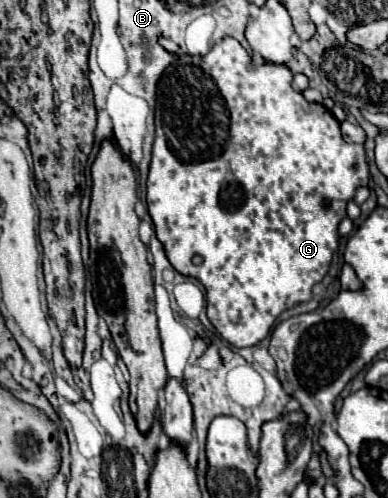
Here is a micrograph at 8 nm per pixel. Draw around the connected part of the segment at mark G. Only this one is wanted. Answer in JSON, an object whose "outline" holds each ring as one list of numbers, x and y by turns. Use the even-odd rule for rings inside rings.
{"outline":[[225,37,219,43,211,47,211,51,203,57,193,55,181,55,177,57,161,75,159,87,157,87,157,105,155,105,155,143,153,143,153,155,149,165,149,177,147,177,147,209,155,225,157,239,165,245,167,257,171,265,185,277,195,277,203,283,207,291,207,317,211,325,217,329,223,341,231,343,233,347,255,347,259,345,269,333,275,323,275,319,295,303,303,303,311,299,311,289,315,283,323,279,323,275,329,271,331,257,339,247,339,235,337,225,347,215,345,207,347,201,353,199,355,191,359,187,365,187,369,183,369,165,363,145,349,145,341,137,339,121,333,117,333,113,319,105,309,103,299,91,291,87,293,73,287,65,277,63,263,63,253,65,251,55,241,47,239,41,233,37],[201,255,203,263,193,265,191,257]]}

